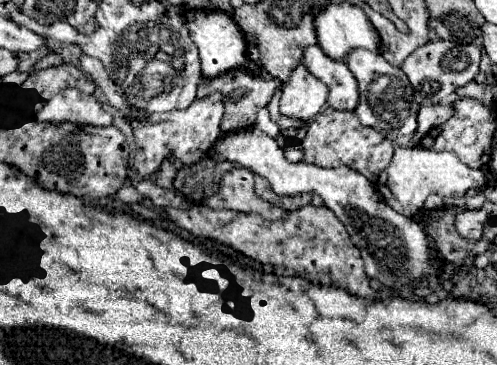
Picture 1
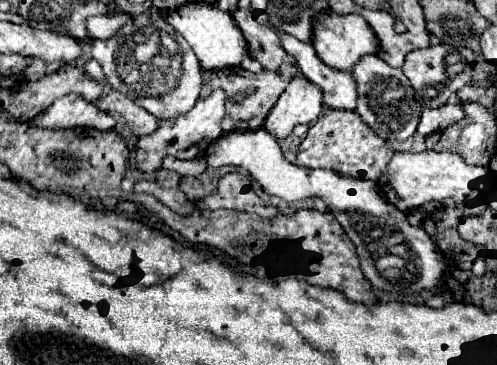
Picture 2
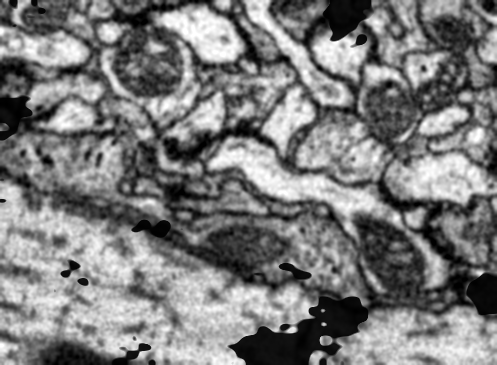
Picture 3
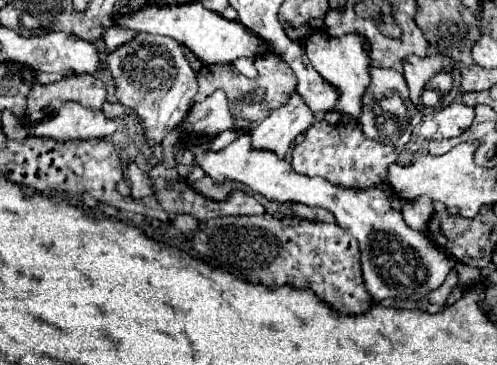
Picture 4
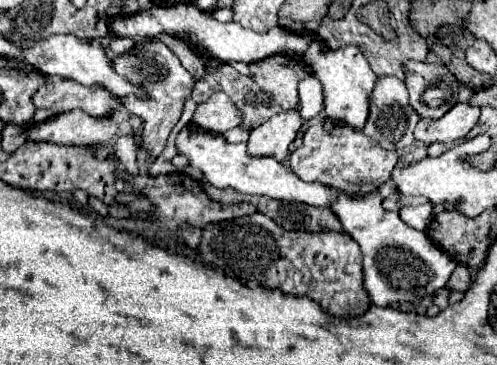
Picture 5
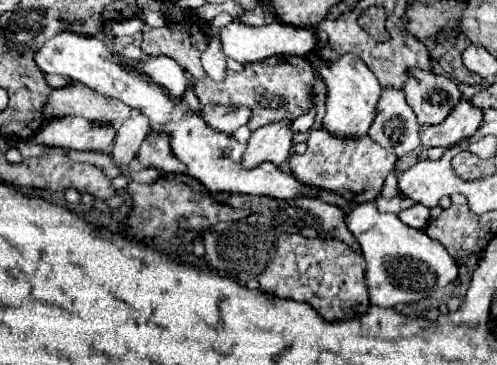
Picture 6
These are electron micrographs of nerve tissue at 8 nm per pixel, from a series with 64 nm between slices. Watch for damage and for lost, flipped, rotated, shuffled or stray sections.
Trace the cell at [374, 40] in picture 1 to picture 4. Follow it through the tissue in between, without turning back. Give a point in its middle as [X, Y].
[344, 63]

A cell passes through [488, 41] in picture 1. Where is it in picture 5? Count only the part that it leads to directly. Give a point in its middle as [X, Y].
[479, 57]

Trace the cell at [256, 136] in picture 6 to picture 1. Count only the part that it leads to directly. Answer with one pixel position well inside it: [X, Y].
[303, 97]

